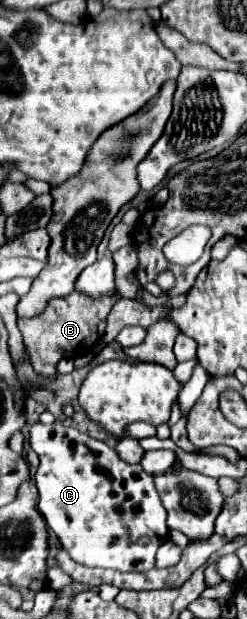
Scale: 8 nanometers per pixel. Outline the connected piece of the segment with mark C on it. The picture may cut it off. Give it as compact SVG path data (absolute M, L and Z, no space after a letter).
M33 423L29 425L29 445L31 449L39 455L39 469L35 473L35 485L37 485L37 491L39 491L39 509L47 521L47 525L53 529L53 533L59 537L63 549L71 555L73 561L81 563L81 565L87 565L87 567L105 567L105 569L117 569L117 571L149 571L155 567L155 555L157 555L157 549L161 547L161 543L167 539L169 535L169 527L167 527L167 511L157 495L157 489L155 489L155 483L153 483L153 477L147 475L141 465L131 465L131 463L125 463L117 453L115 449L107 447L105 441L99 441L99 439L93 439L85 433L79 433L75 427L67 427L67 425L61 425L61 423L53 423L53 425L43 425L43 423Z

